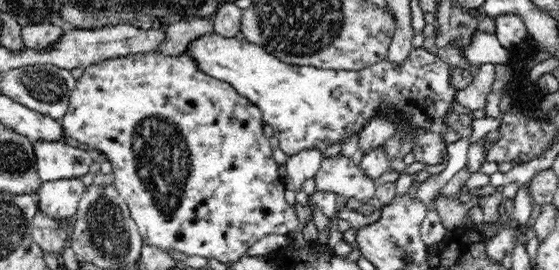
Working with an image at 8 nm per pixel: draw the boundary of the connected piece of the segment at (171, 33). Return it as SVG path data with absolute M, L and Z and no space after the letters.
M203 17L196 20L179 21L165 26L165 42L154 51L163 56L182 56L190 48L191 40L215 32L211 17Z

